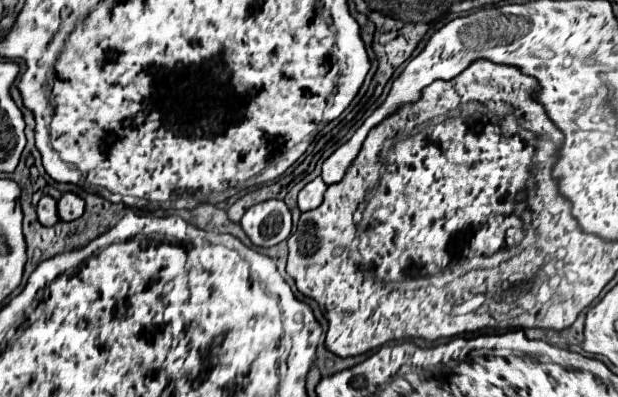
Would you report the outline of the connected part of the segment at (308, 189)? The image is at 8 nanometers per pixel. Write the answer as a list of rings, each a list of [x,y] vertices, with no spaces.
[[[321,177],[313,179],[311,183],[307,183],[307,185],[299,191],[299,201],[297,201],[297,203],[299,203],[299,209],[301,209],[301,211],[309,211],[309,209],[319,207],[321,201],[323,201],[325,189],[327,189],[327,185],[325,185],[325,181],[323,181]]]

